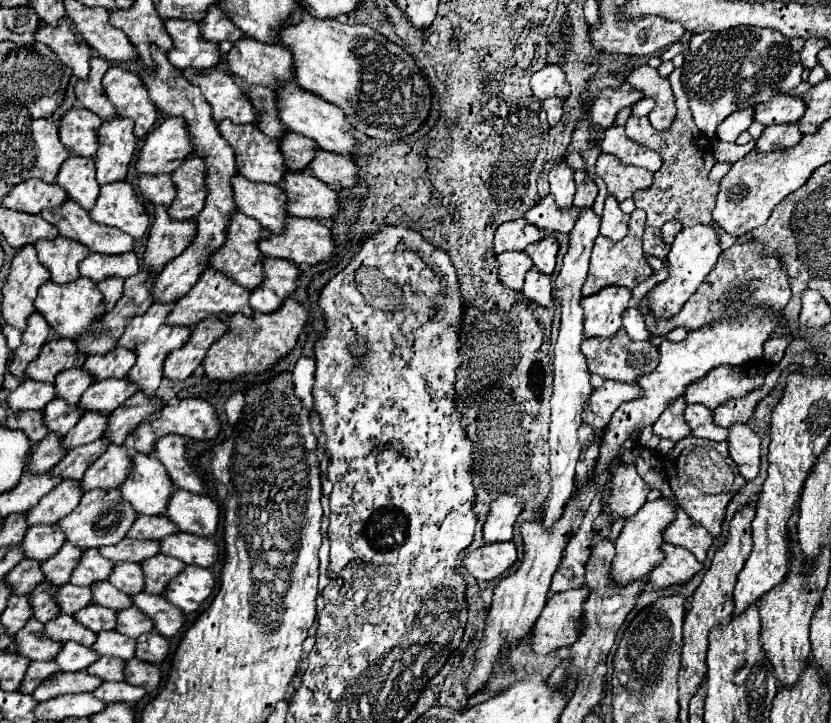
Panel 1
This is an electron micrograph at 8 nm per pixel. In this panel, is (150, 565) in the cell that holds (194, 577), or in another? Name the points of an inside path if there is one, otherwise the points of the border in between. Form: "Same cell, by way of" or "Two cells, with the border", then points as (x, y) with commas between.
Two cells, with the border (164, 595), (168, 587), (170, 586), (170, 583), (172, 583), (172, 581), (176, 579), (177, 576), (180, 576), (181, 572), (184, 572), (186, 565)

